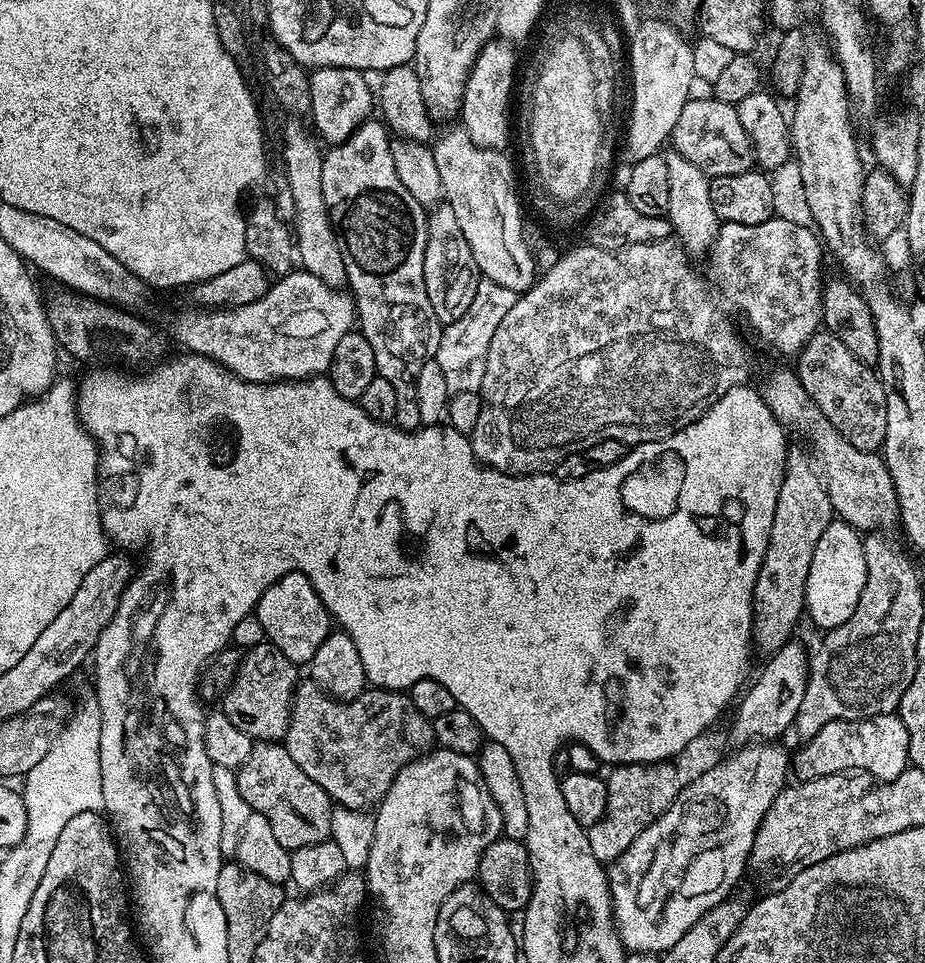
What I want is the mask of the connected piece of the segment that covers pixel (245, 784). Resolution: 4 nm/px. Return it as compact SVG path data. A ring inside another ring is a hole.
M256 742L252 745L250 758L241 768L235 769L238 794L246 798L252 811L262 814L274 830L274 838L282 846L295 850L302 846L317 844L331 837L331 814L334 801L314 782L306 778L306 773L294 758L290 758L287 748L280 742Z

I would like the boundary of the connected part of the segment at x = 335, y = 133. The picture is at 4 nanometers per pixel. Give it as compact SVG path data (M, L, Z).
M318 68L309 75L311 127L325 145L346 142L346 138L350 138L350 134L354 134L354 130L373 115L374 88L368 85L368 80L365 73L353 68Z

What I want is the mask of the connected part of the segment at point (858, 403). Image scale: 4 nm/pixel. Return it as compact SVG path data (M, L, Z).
M818 330L795 357L794 371L799 376L806 394L830 418L832 425L858 450L876 452L883 449L886 438L886 394L879 375L863 364L833 332Z

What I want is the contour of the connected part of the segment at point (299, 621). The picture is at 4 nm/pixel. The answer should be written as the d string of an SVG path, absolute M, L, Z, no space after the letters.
M291 572L274 582L256 603L254 615L261 624L267 643L274 645L290 662L297 666L307 665L318 654L318 646L326 642L329 632L333 631L334 621L328 615L322 598L314 590L310 578L301 572Z

